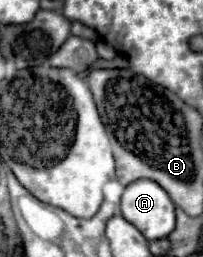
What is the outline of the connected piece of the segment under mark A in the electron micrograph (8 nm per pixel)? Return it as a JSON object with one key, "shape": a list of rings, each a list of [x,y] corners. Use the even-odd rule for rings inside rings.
{"shape":[[[150,179],[130,183],[120,199],[122,217],[134,223],[148,241],[164,239],[174,231],[174,209],[168,193]]]}

